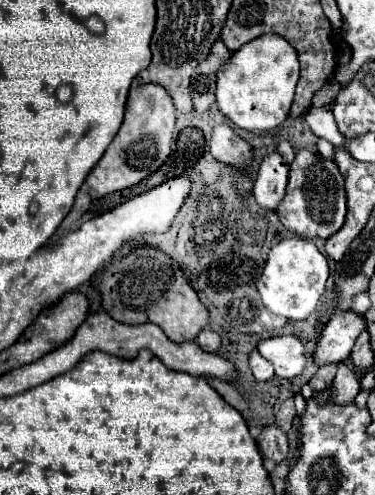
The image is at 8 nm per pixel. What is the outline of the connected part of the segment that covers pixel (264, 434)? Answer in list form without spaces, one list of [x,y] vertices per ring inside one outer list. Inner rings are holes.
[[[264,426],[258,436],[258,446],[264,458],[282,462],[288,454],[288,438],[278,426]]]

